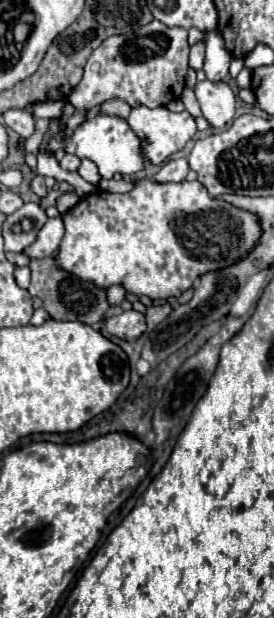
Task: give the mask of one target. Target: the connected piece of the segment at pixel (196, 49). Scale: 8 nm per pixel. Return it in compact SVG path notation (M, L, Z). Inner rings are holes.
M198 41L198 43L194 43L192 47L190 47L190 67L192 69L202 69L202 61L204 61L204 49L206 49L206 45L204 45L204 41Z

